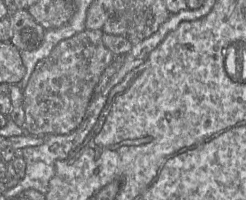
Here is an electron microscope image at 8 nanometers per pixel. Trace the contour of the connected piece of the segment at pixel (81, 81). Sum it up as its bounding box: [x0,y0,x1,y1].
[23,29,114,135]

